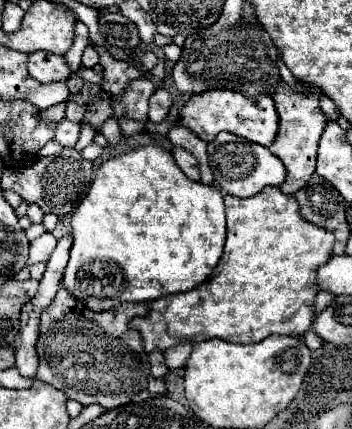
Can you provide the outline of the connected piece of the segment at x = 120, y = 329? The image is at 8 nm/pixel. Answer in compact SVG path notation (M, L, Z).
M61 282L55 300L41 312L39 338L35 346L39 356L37 380L63 390L71 400L77 400L83 406L101 404L107 410L167 394L165 380L157 380L149 372L141 334L129 330L129 320L145 316L147 312L147 304L131 302L117 304L115 310L91 312L89 308L83 308L83 304L79 304Z

